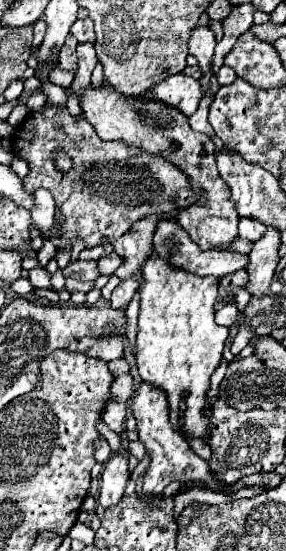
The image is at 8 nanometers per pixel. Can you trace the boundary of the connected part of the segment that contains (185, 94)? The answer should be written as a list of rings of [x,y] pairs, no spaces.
[[[173,74],[169,78],[165,78],[163,82],[157,82],[155,86],[151,86],[143,98],[145,100],[157,100],[165,106],[177,108],[179,112],[183,112],[187,118],[197,110],[201,96],[197,96],[197,92],[201,92],[201,88],[197,88],[197,80],[185,74]]]

